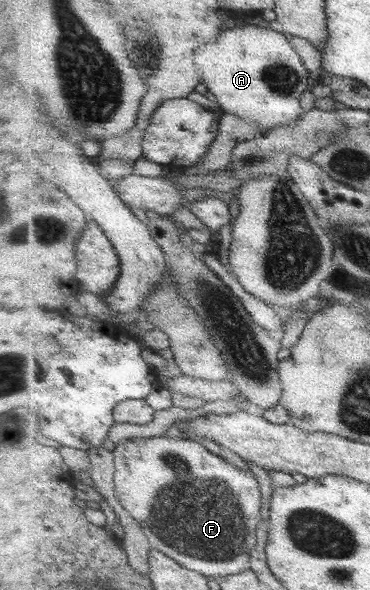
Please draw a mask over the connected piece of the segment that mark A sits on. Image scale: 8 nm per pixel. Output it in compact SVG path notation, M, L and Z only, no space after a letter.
M250 24L237 30L225 29L216 42L201 47L196 53L198 68L204 84L209 89L209 96L221 105L223 112L254 121L269 130L288 125L290 121L300 119L305 113L303 96L311 87L311 73L303 65L301 55L293 49L291 40L287 39L283 32Z

